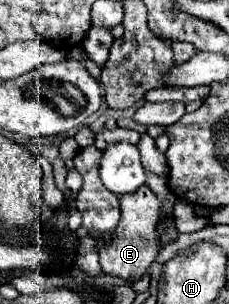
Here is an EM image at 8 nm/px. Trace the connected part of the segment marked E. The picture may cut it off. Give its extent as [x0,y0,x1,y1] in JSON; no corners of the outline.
[99,185,161,277]

